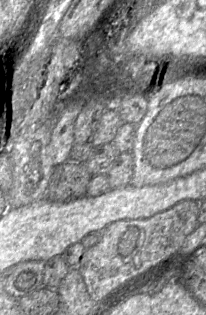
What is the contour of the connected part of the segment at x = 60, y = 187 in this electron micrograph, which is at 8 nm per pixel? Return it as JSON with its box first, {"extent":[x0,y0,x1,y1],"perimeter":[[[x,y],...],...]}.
{"extent":[46,161,92,202],"perimeter":[[[65,161],[54,167],[46,198],[53,202],[68,202],[86,194],[92,178],[85,163]]]}

